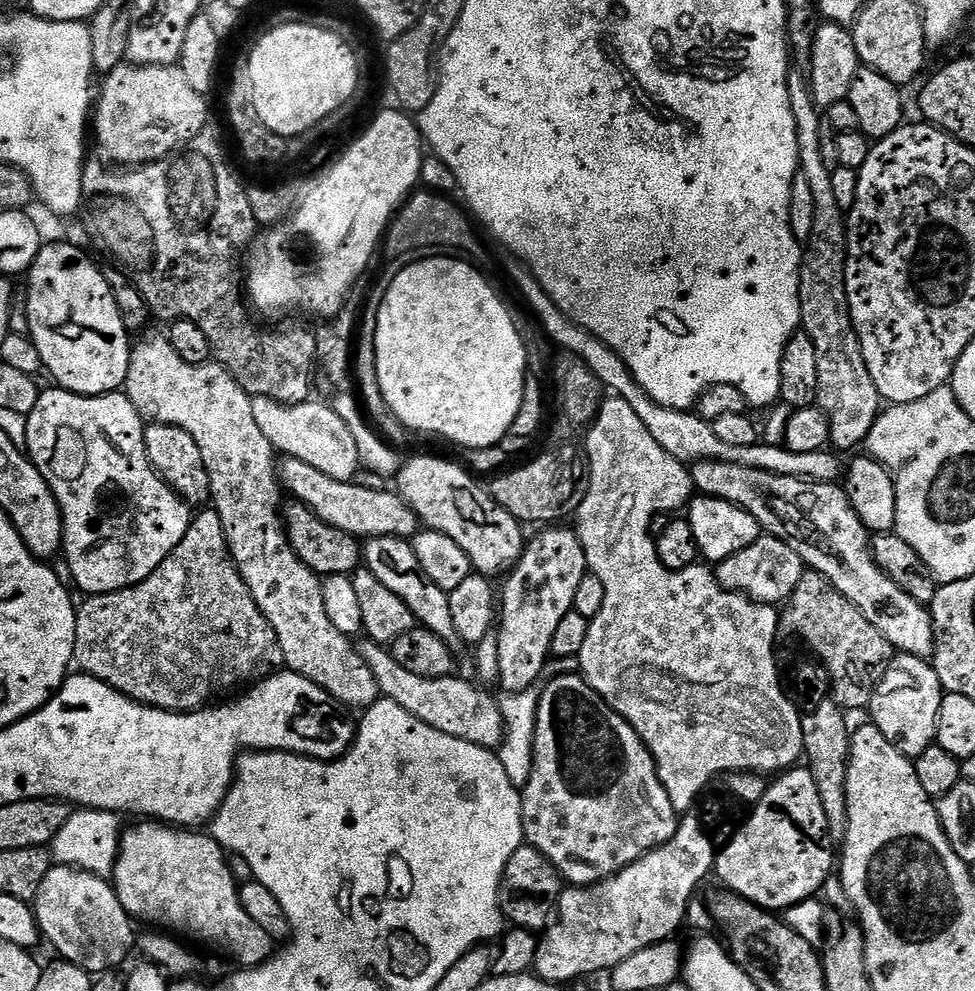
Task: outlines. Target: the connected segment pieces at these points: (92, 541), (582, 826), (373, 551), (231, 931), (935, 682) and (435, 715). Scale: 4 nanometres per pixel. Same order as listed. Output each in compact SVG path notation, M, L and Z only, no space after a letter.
M52 386L49 392L46 390L41 391L37 398L37 404L34 406L31 413L27 415L28 425L26 426L26 455L29 460L32 461L32 465L42 474L42 478L50 486L50 490L54 494L54 498L58 502L60 507L60 517L64 520L64 543L62 545L62 557L66 560L70 566L70 574L72 575L72 584L75 587L80 587L84 594L88 596L101 596L107 592L117 592L123 588L133 588L136 584L140 584L145 578L150 575L158 565L168 557L170 553L178 546L178 542L182 542L182 538L186 534L186 530L192 524L192 517L194 515L193 509L187 504L181 496L177 496L176 491L173 490L165 480L162 480L155 470L152 468L152 463L148 461L148 455L146 454L146 442L144 441L144 430L146 427L146 422L138 414L138 410L134 410L134 406L130 402L130 398L125 396L123 391L117 390L114 392L105 392L103 396L79 396L77 392L68 392L65 388L59 386Z
M579 674L556 676L545 688L541 687L539 689L539 694L540 701L538 702L538 714L536 715L532 773L528 781L522 785L522 795L520 797L524 839L527 847L542 853L556 867L557 872L569 885L596 884L600 880L616 876L628 864L642 858L647 852L659 847L660 844L670 842L676 832L678 813L658 778L656 763L649 754L647 746L640 740L639 734L633 730L630 722L626 722L626 718L619 716L610 705L604 703L604 699L585 682L583 676Z
M398 536L371 537L362 548L362 564L371 570L378 582L382 582L382 586L386 586L386 590L398 594L398 598L406 602L419 627L430 629L438 634L438 638L453 646L461 643L460 635L454 630L454 618L450 615L448 593L432 583L430 574L422 570L422 562L418 562L418 554L414 554L407 539Z
M136 822L132 829L120 838L120 852L110 877L122 906L133 921L145 920L148 926L179 934L189 941L197 940L224 956L229 956L241 969L247 970L265 964L274 955L274 942L246 910L242 910L238 880L232 877L228 864L224 861L225 849L217 840L200 830L181 830L163 822Z
M893 655L884 670L884 677L876 683L870 705L871 723L903 756L915 758L922 750L933 747L936 738L938 710L946 695L936 669L928 660L917 656Z
M367 638L359 641L358 651L370 674L374 674L383 699L398 702L402 710L414 714L414 718L426 722L426 726L434 726L434 730L450 734L450 738L462 738L466 742L474 742L474 746L499 749L504 740L504 719L495 695L487 696L470 681L459 680L456 674L446 678L422 678L422 674L410 674L410 670L402 670L402 666L394 662L387 647Z

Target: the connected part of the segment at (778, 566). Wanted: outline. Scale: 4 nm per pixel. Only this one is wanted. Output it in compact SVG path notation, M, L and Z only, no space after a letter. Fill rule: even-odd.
M761 534L746 550L730 554L730 558L715 565L716 580L726 590L741 592L757 604L783 605L794 594L798 582L802 582L806 571L804 559L786 542L778 538Z

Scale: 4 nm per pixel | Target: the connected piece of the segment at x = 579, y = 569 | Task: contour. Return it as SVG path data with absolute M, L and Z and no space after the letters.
M544 526L539 529L540 532L536 537L529 539L524 546L524 553L520 555L520 560L507 573L506 579L508 581L504 584L504 597L499 597L498 600L498 627L495 629L494 635L498 642L498 684L501 684L501 689L504 692L521 692L527 688L536 688L538 682L536 679L544 672L544 667L550 661L550 653L552 650L552 643L554 642L554 633L558 630L558 622L562 622L562 618L566 618L566 614L572 611L572 603L574 602L574 590L578 590L579 584L582 583L582 578L589 575L588 559L584 553L582 542L576 536L575 531L568 526Z

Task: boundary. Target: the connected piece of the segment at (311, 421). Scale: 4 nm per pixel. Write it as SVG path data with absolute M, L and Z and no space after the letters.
M254 396L252 413L258 430L266 434L266 442L270 442L281 457L298 458L298 462L306 462L306 466L314 466L314 470L322 470L322 474L335 480L357 479L356 471L360 472L362 467L354 436L331 403L319 404L316 398L309 398L300 404L283 404L274 402L274 398Z

